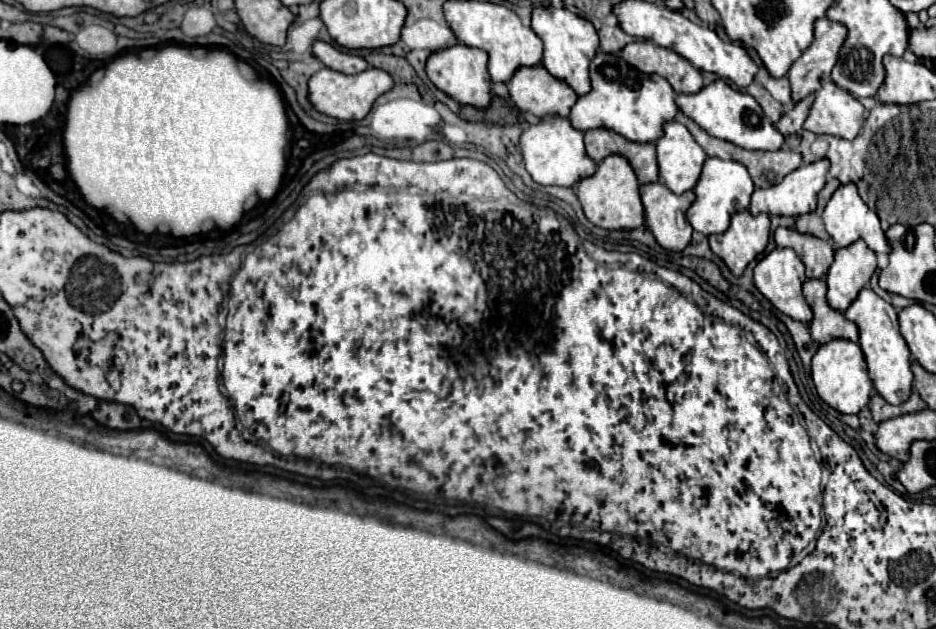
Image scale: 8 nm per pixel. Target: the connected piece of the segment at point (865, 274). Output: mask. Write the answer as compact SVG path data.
M855 241L849 247L835 249L835 259L825 275L827 303L837 311L845 311L869 283L875 269L877 257L865 241Z

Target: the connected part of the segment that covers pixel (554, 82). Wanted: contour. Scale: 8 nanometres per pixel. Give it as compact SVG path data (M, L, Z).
M541 63L519 67L507 81L509 95L521 111L529 111L539 119L549 115L567 117L577 101L577 93L565 81L553 77Z

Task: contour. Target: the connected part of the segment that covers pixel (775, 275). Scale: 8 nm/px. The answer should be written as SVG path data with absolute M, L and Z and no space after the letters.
M773 249L771 253L767 253L761 261L755 265L753 271L753 279L755 279L755 287L785 315L797 319L797 321L811 321L813 313L811 307L805 303L803 293L801 293L801 285L805 283L805 267L801 263L801 259L793 253L793 249Z

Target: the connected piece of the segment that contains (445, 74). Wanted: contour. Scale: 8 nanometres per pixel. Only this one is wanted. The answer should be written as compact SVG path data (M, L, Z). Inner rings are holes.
M457 43L447 49L431 53L427 59L427 77L435 87L445 91L461 105L473 105L485 109L491 101L491 77L487 73L487 53L481 49Z

